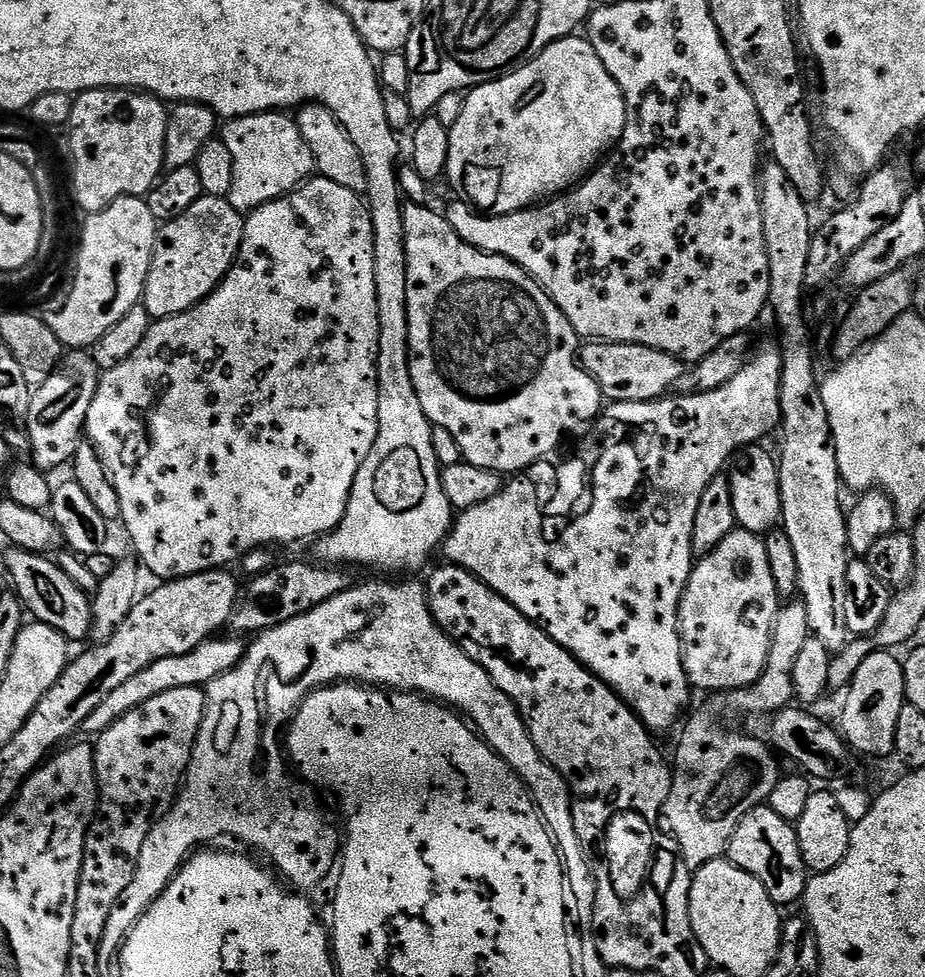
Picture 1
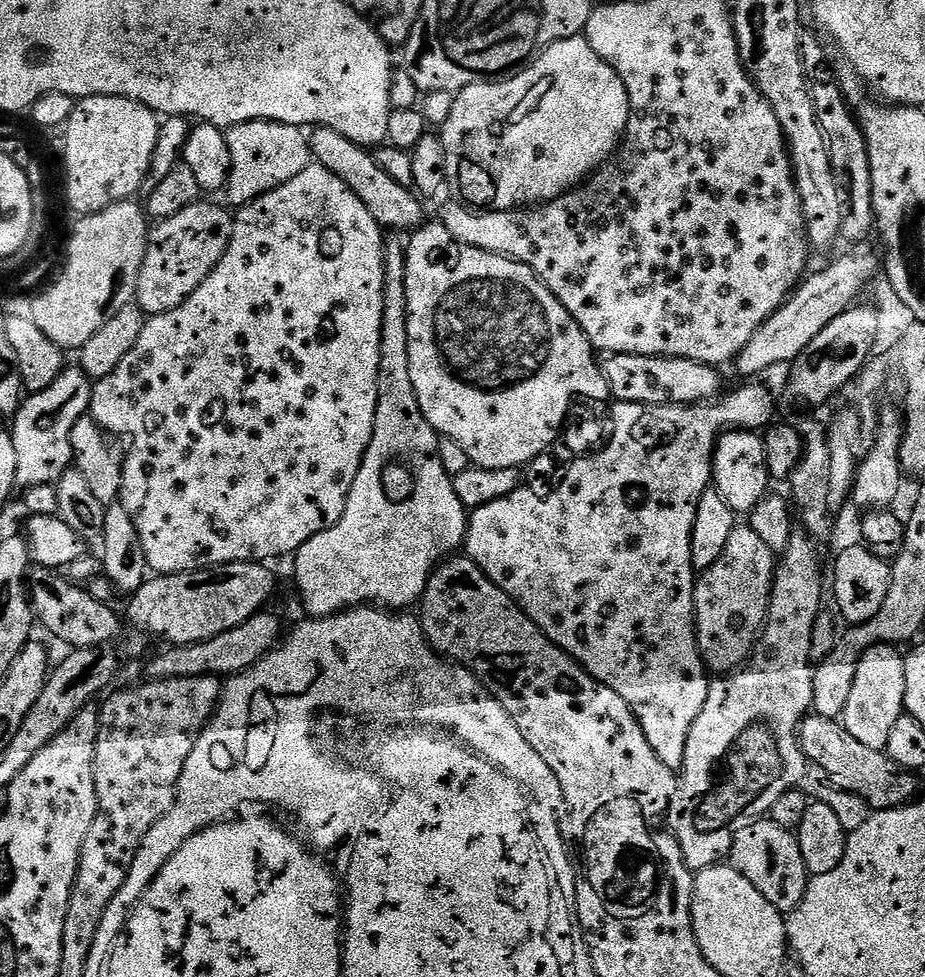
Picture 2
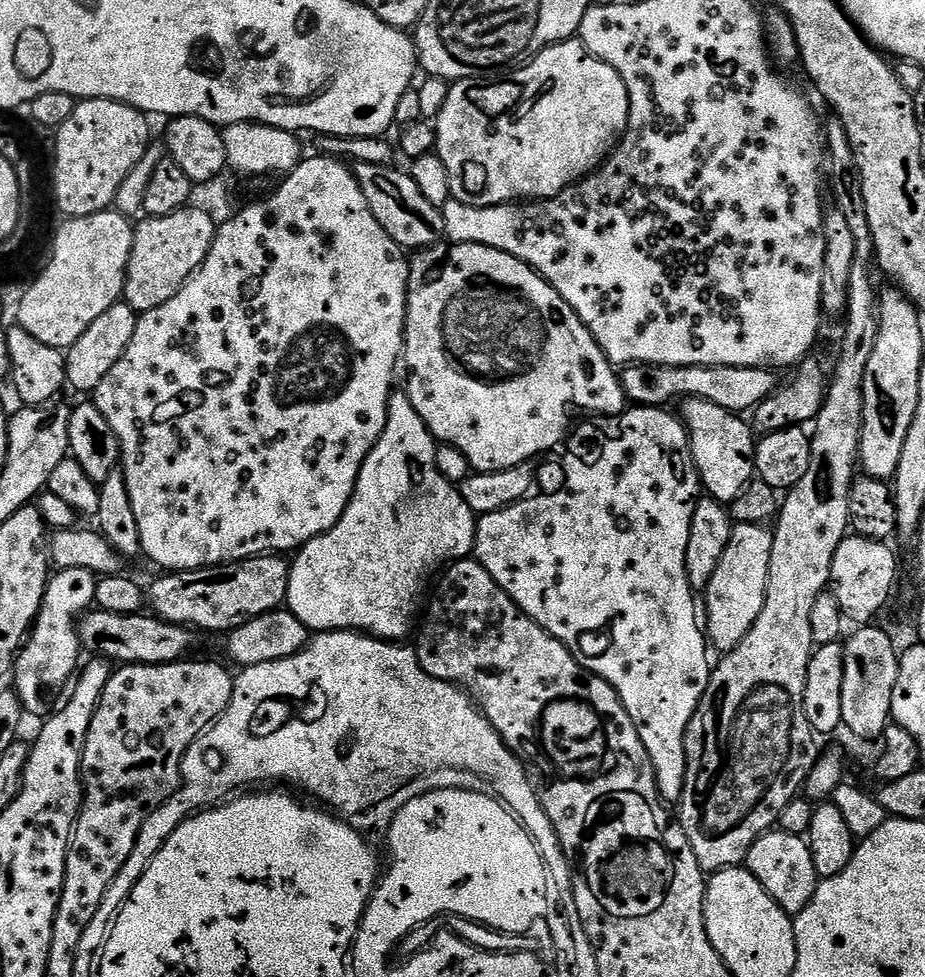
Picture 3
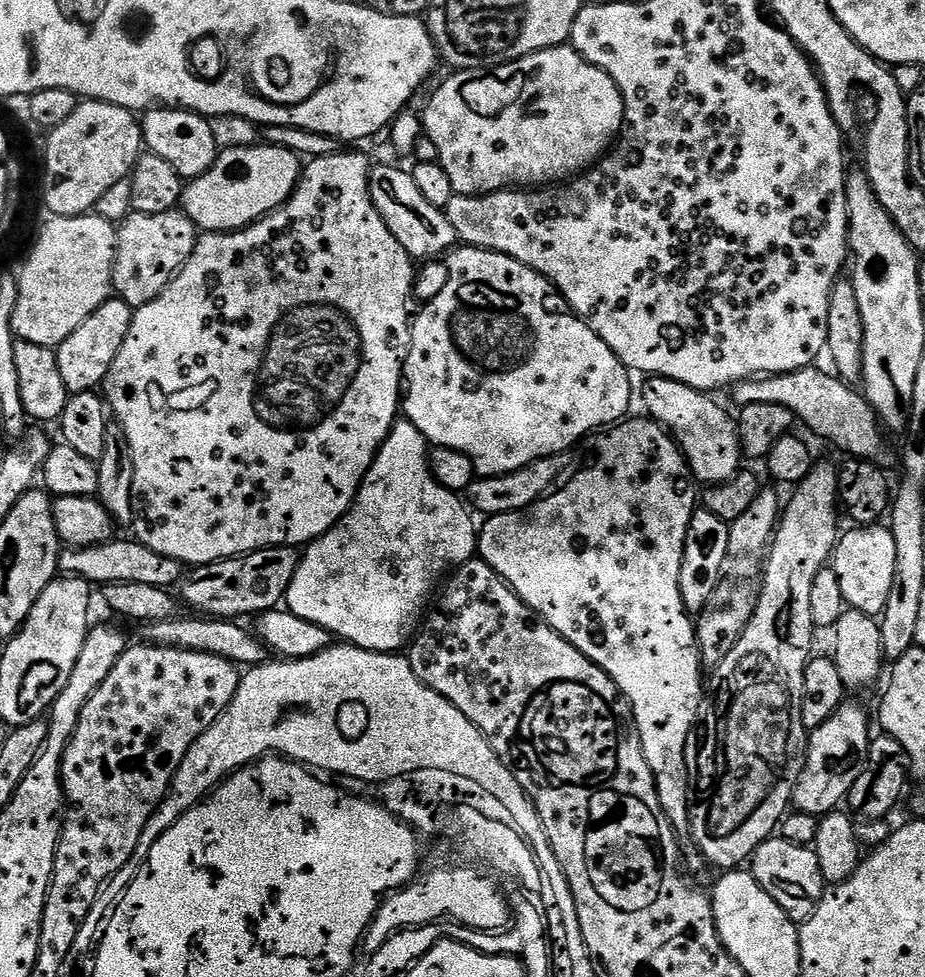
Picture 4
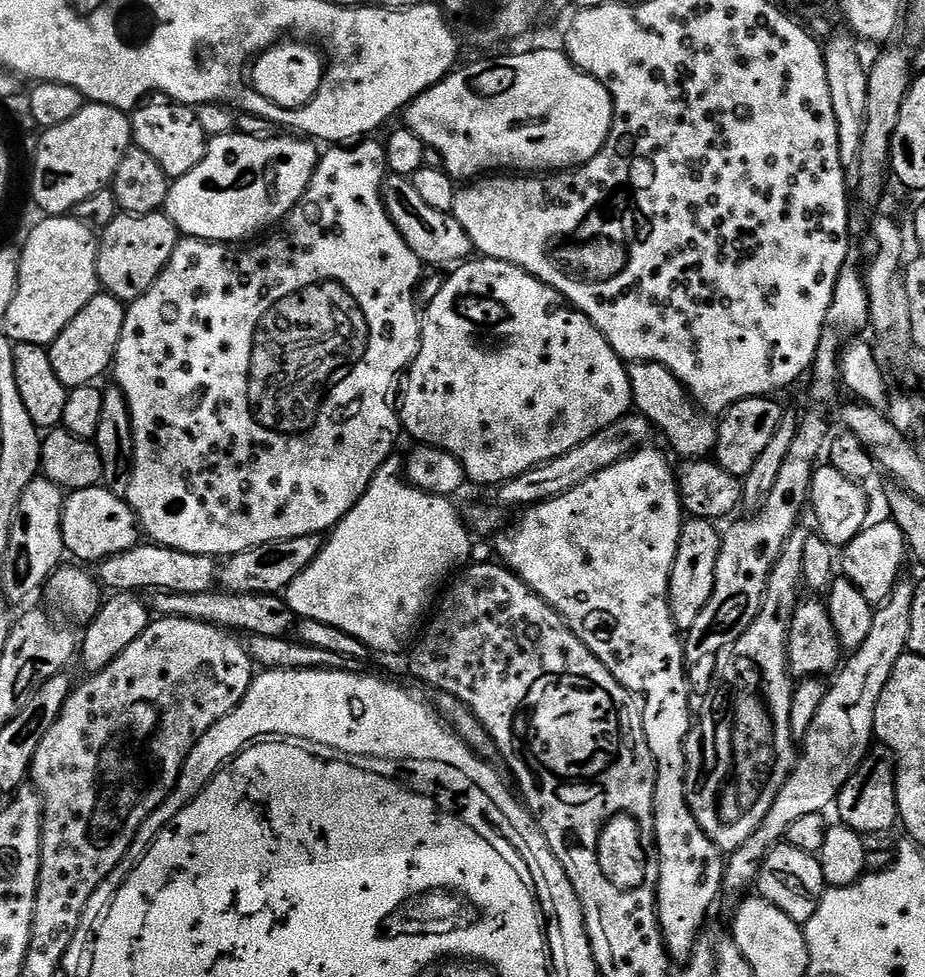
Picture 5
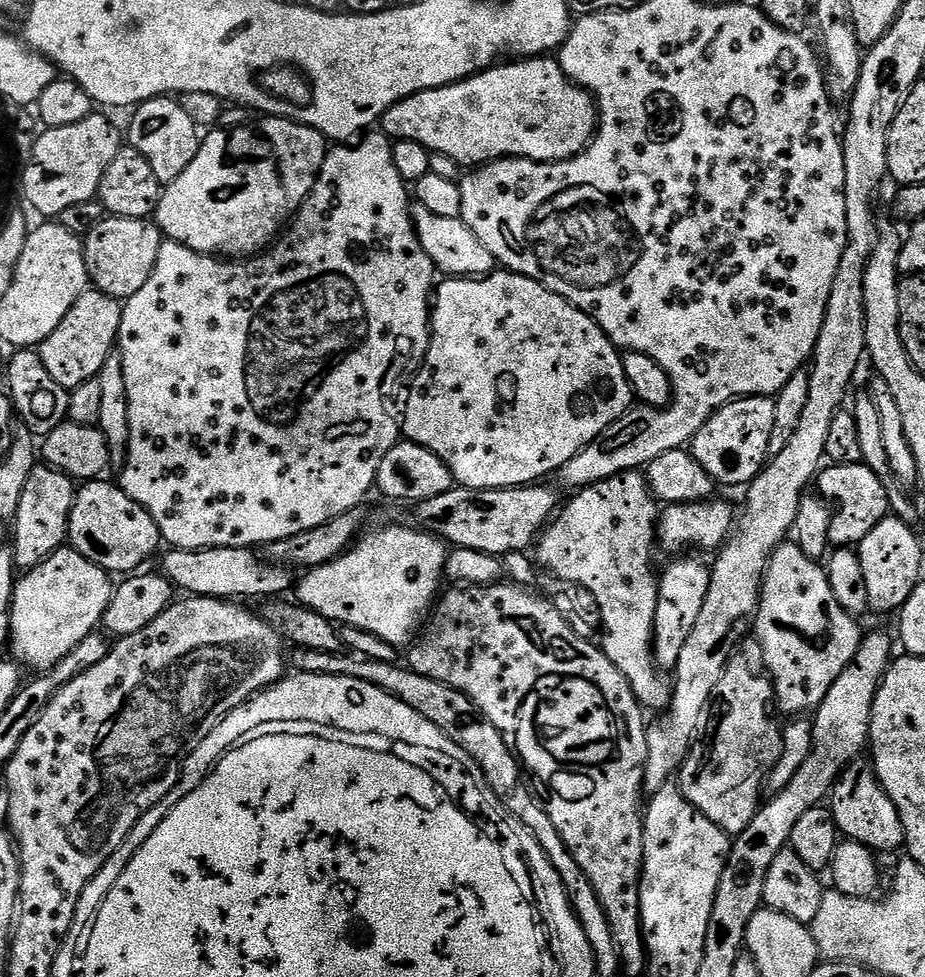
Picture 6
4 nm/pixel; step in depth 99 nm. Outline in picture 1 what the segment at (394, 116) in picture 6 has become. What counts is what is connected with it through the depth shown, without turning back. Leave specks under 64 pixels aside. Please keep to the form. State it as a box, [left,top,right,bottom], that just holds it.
[446,34,627,216]

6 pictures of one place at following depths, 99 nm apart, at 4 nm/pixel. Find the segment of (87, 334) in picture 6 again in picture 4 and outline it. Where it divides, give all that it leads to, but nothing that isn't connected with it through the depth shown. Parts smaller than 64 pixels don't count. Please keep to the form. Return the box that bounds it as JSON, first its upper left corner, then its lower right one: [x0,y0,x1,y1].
[55,298,133,393]

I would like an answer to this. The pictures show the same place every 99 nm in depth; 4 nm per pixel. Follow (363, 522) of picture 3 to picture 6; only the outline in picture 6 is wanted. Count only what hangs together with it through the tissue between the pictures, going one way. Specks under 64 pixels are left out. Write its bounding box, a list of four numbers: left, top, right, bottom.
[299,524,450,646]

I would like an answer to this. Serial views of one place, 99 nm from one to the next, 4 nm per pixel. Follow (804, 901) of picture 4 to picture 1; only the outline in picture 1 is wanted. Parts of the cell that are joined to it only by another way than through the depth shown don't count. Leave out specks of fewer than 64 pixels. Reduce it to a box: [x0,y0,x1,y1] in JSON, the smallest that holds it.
[726,806,810,905]

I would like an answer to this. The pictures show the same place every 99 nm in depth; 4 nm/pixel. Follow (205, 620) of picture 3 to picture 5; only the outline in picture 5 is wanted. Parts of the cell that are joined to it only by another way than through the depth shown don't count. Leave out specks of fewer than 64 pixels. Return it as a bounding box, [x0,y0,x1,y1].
[218,534,325,596]

